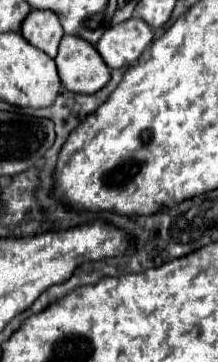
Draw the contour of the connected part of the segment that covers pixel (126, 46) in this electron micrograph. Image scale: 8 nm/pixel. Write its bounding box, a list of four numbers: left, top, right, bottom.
[97,18,153,68]

